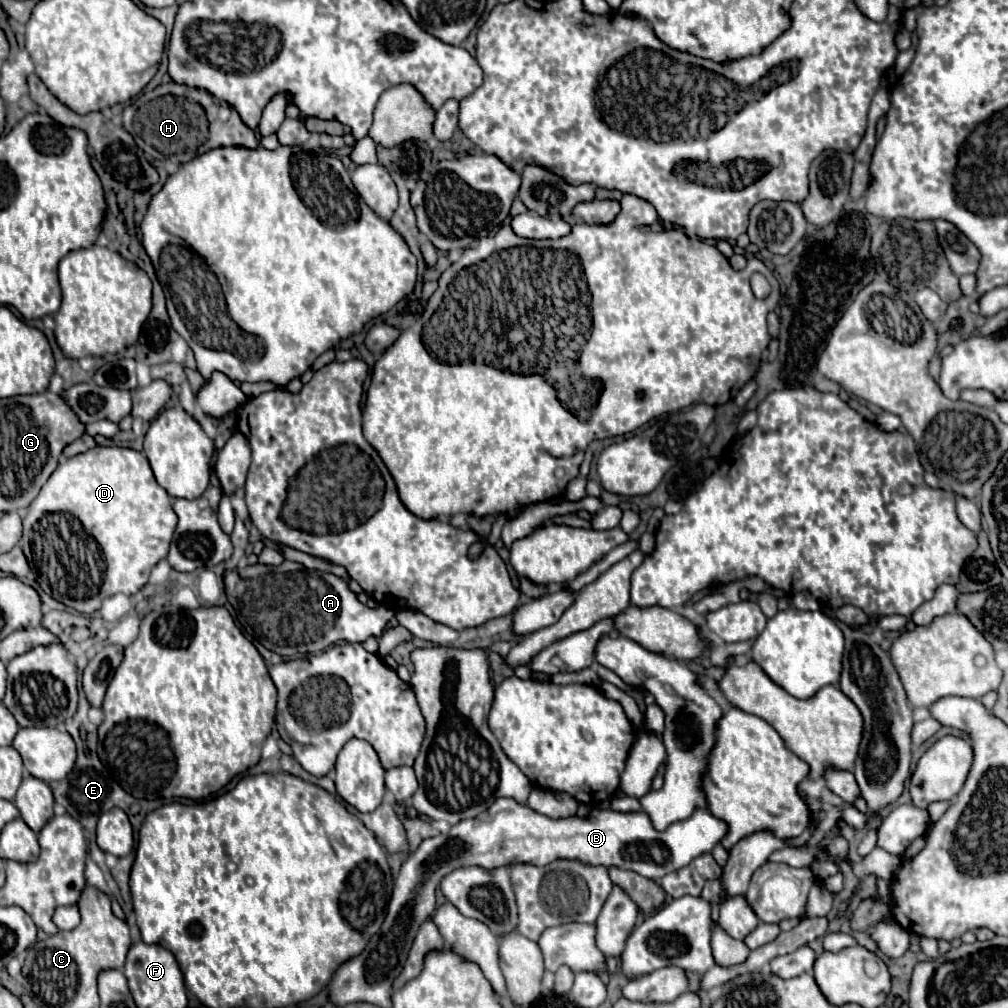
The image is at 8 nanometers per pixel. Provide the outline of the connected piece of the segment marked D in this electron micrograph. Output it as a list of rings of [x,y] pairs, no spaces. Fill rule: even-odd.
[[[95,446],[59,462],[37,500],[29,506],[23,526],[25,530],[19,548],[27,556],[31,570],[37,572],[37,582],[43,592],[81,614],[93,614],[101,608],[103,598],[119,592],[133,596],[147,584],[151,568],[169,552],[177,516],[173,516],[171,496],[155,482],[143,452],[119,446]]]

